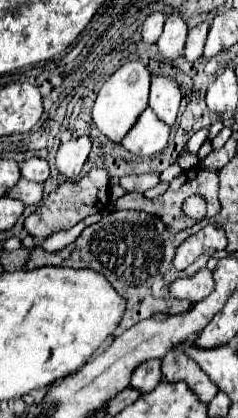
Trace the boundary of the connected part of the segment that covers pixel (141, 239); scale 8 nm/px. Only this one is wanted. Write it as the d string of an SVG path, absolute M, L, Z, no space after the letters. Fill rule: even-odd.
M115 210L111 214L105 214L93 226L85 228L79 240L61 252L49 254L41 246L35 246L31 250L29 260L25 262L25 270L33 270L39 266L69 266L75 270L93 268L95 272L101 272L117 290L117 294L123 294L127 300L125 314L121 320L121 330L127 330L139 320L151 318L155 314L181 314L189 308L191 300L173 300L173 296L169 294L169 286L173 280L182 276L193 276L201 267L205 267L215 250L202 254L184 271L175 270L171 260L177 246L189 235L198 232L203 225L204 221L196 223L174 235L165 228L165 224L159 218L151 214L137 210Z

